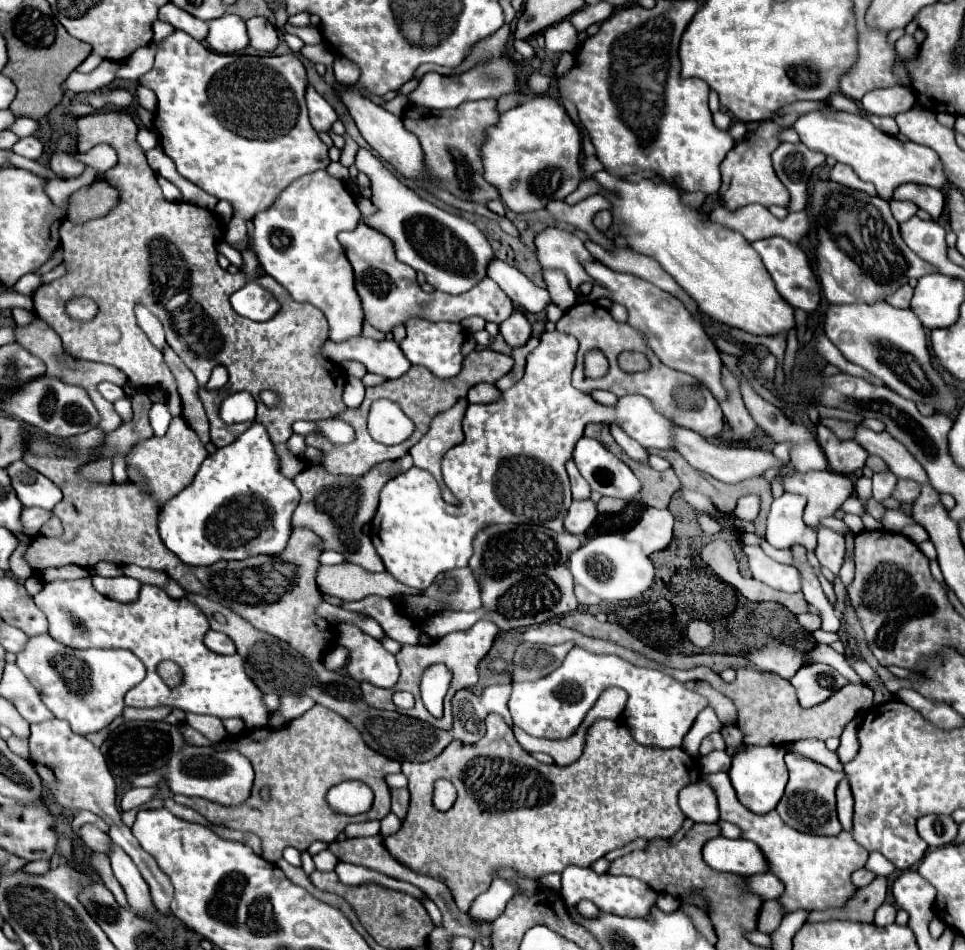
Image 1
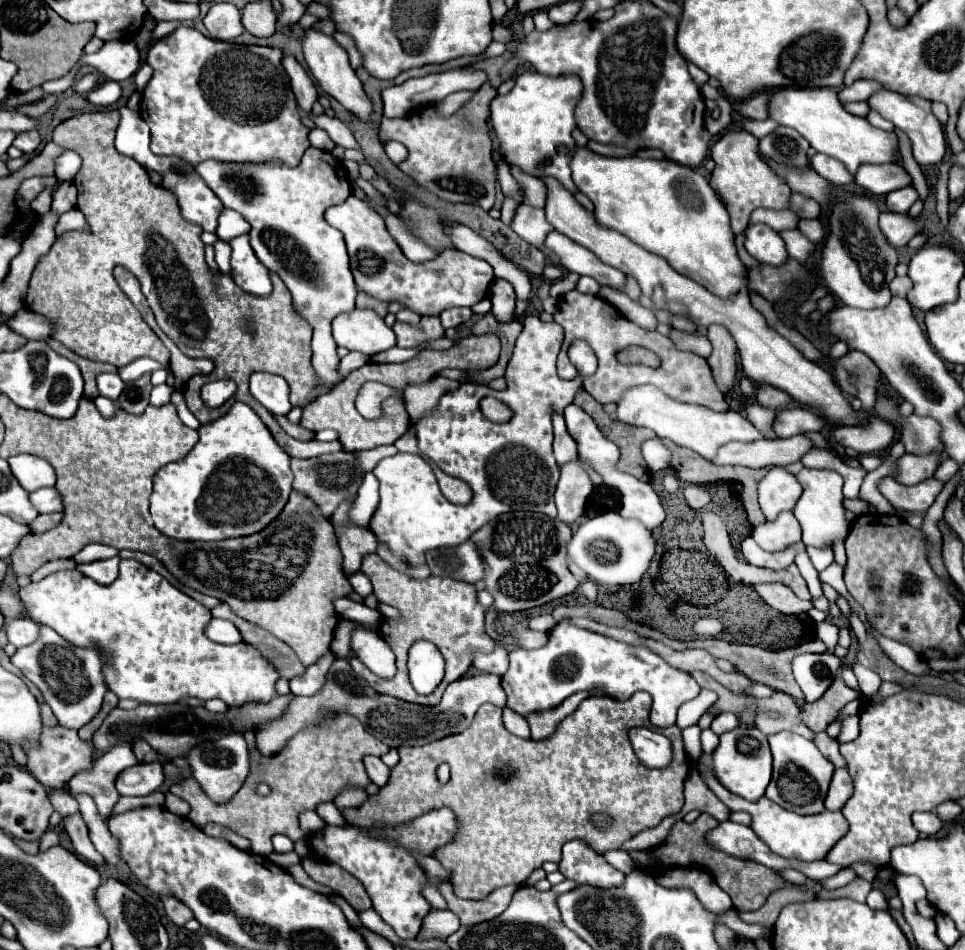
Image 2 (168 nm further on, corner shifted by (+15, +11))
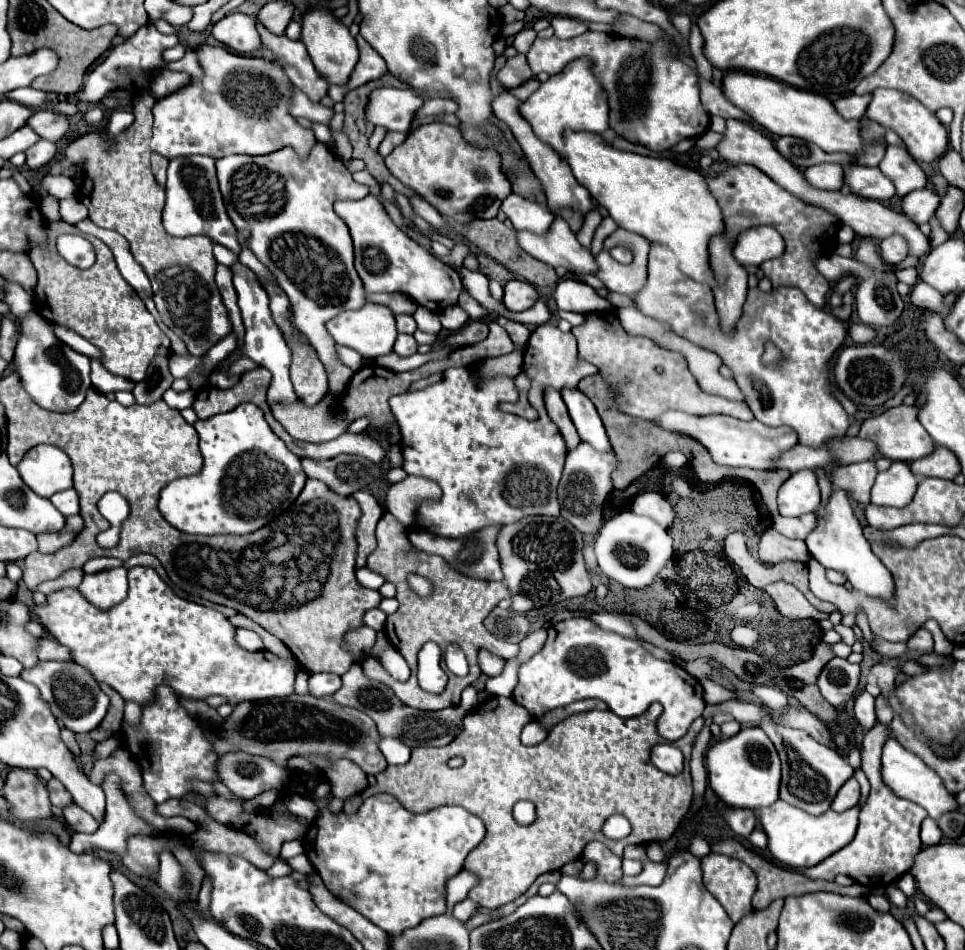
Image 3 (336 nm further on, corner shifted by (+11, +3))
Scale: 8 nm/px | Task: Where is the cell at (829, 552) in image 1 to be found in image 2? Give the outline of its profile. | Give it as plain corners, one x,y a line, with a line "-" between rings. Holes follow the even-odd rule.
809,546
807,554
809,554
809,558
811,558
811,562
813,562
813,566
815,566
817,572
821,572
827,566
833,564
833,550
817,550
817,548

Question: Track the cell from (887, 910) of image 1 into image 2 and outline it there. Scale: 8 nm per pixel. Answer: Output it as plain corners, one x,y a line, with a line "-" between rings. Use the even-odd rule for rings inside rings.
871,890
869,896
867,896
867,904
869,904
869,908
873,908
873,910
887,910
887,900
885,900
885,896
881,894
881,890

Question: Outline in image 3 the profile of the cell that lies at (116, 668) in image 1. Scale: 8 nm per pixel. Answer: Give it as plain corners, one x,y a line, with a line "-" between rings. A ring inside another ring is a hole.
67,660
67,662
37,662
33,668
25,668
21,672
21,678
35,684
41,692
41,698
49,704
53,716
63,722
65,728
69,728
75,734
85,734
95,730
101,720
107,714
109,698
101,692
97,680
85,670
85,666

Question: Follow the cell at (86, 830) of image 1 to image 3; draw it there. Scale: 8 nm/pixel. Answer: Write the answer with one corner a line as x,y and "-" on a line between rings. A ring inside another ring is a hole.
51,778
47,782
47,790
49,790
49,800
53,806
57,808
65,808
69,806
73,800
71,800
71,794
65,790
65,786
61,786
61,782
57,782
55,778

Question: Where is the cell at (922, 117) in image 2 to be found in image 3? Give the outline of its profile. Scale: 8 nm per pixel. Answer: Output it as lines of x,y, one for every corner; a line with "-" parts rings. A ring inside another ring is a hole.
877,88
873,92
873,100
867,108
867,118
883,124
885,128
891,128
907,146
907,152
923,164
931,164
935,160
941,158
941,154
949,148
947,142
947,130
945,126
939,122
939,118
927,110
921,102
917,102
915,98
911,98
905,92
899,90
887,90
887,88

